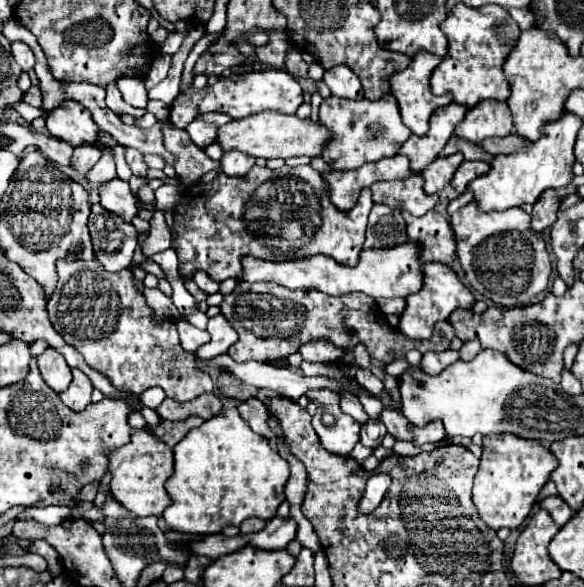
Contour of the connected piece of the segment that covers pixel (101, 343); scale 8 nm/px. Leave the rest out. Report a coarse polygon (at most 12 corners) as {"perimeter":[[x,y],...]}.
{"perimeter":[[58,262],[54,330],[140,396],[212,392],[132,270]]}

